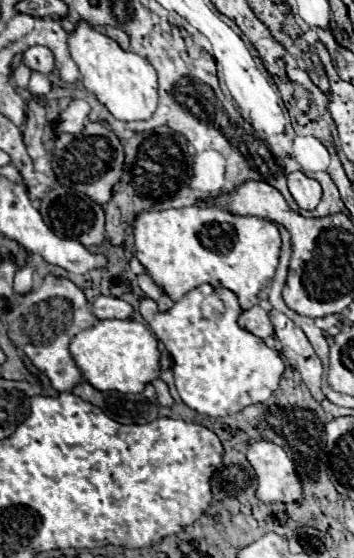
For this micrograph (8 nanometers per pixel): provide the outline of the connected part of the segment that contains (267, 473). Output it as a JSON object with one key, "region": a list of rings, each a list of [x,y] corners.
{"region":[[[262,439],[248,447],[246,457],[256,471],[256,497],[262,503],[270,505],[302,501],[302,485],[298,483],[294,463],[282,447]]]}

